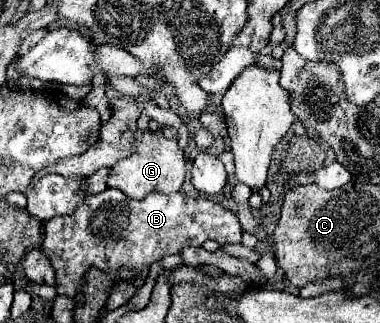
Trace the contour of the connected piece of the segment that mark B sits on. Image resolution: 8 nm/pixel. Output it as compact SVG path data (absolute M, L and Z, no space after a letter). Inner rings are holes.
M107 188L101 194L89 194L77 204L69 216L57 216L45 222L43 252L55 260L57 270L57 294L75 298L83 278L91 266L99 270L135 268L137 274L153 262L181 252L181 248L193 244L201 246L205 240L217 240L221 246L241 242L241 224L235 212L223 208L205 196L193 196L183 192L159 194L153 192L143 200L127 198L121 190ZM97 218L105 218L99 232L93 232L91 224Z

